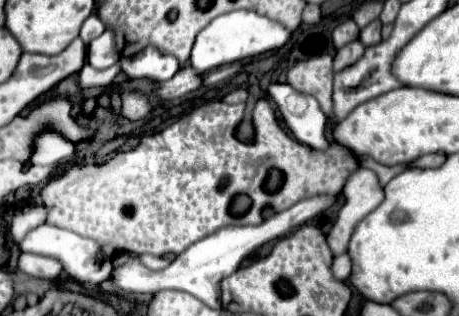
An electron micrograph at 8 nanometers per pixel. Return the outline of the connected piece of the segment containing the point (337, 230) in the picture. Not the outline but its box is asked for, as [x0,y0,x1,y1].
[327,168,385,256]

